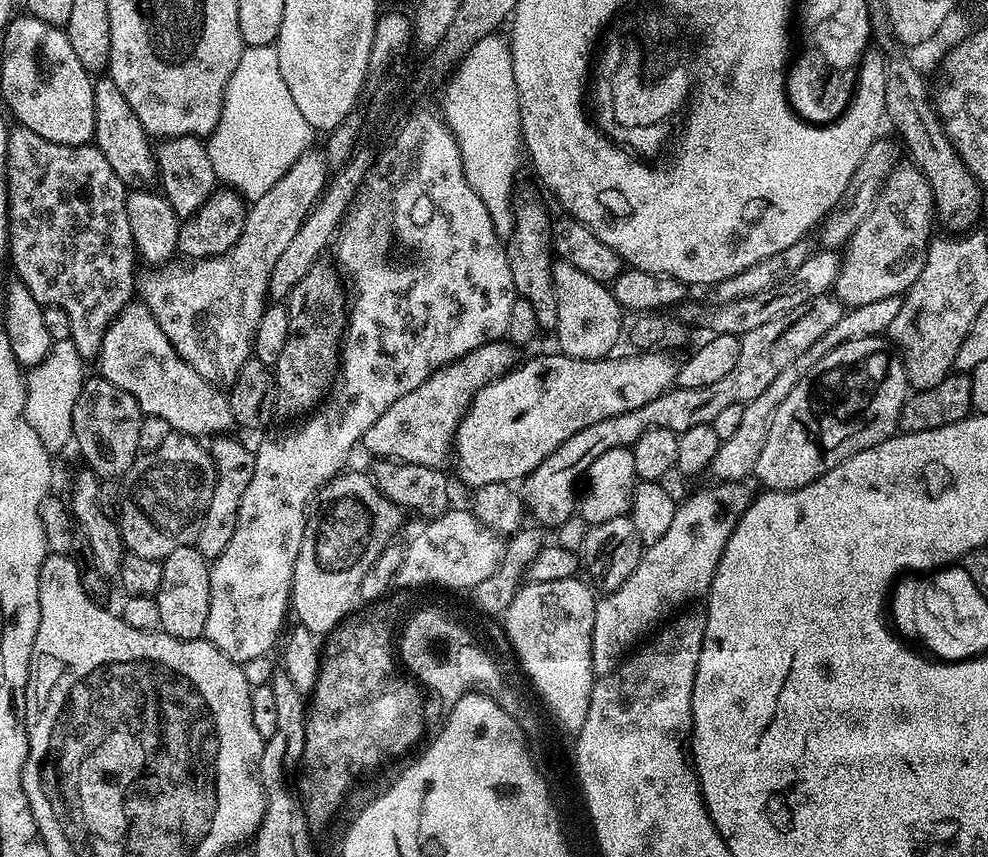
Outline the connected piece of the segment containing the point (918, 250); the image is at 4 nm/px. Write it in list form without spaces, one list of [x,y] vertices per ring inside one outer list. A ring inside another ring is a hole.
[[[915,166],[900,167],[893,173],[887,187],[880,196],[874,210],[857,227],[851,240],[846,245],[848,262],[844,272],[837,277],[834,296],[849,309],[864,308],[870,302],[885,300],[891,296],[899,297],[907,293],[918,277],[922,274],[924,263],[928,257],[928,246],[934,239],[934,205],[932,203],[932,187],[920,175]]]

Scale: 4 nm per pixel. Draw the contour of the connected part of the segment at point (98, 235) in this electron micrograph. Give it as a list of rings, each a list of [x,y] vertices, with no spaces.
[[[13,127],[8,133],[6,150],[6,174],[8,175],[8,255],[10,265],[16,271],[15,279],[30,290],[33,298],[42,306],[55,306],[66,312],[69,334],[78,354],[86,362],[100,355],[100,347],[108,328],[117,315],[133,303],[132,291],[137,291],[136,264],[138,255],[131,236],[127,217],[129,189],[114,174],[110,162],[89,142],[78,146],[66,146],[50,142],[34,130]]]

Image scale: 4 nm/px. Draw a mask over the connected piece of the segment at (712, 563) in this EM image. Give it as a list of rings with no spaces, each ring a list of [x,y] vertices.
[[[693,491],[687,499],[677,503],[670,530],[658,542],[647,545],[634,574],[622,582],[622,586],[596,601],[592,670],[597,677],[603,678],[616,671],[643,636],[651,637],[665,621],[683,609],[680,608],[683,604],[699,596],[701,599],[707,593],[741,515],[742,503],[736,492]]]

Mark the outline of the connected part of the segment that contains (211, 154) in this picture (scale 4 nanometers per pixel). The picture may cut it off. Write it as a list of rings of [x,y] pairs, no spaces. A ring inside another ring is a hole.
[[[273,45],[245,47],[242,58],[230,78],[224,91],[224,109],[220,122],[207,139],[208,157],[214,166],[214,174],[221,185],[240,193],[245,201],[255,202],[290,170],[290,166],[303,152],[308,151],[313,143],[314,129],[302,118],[294,102],[286,81],[282,79],[282,70],[278,70],[278,54]]]

